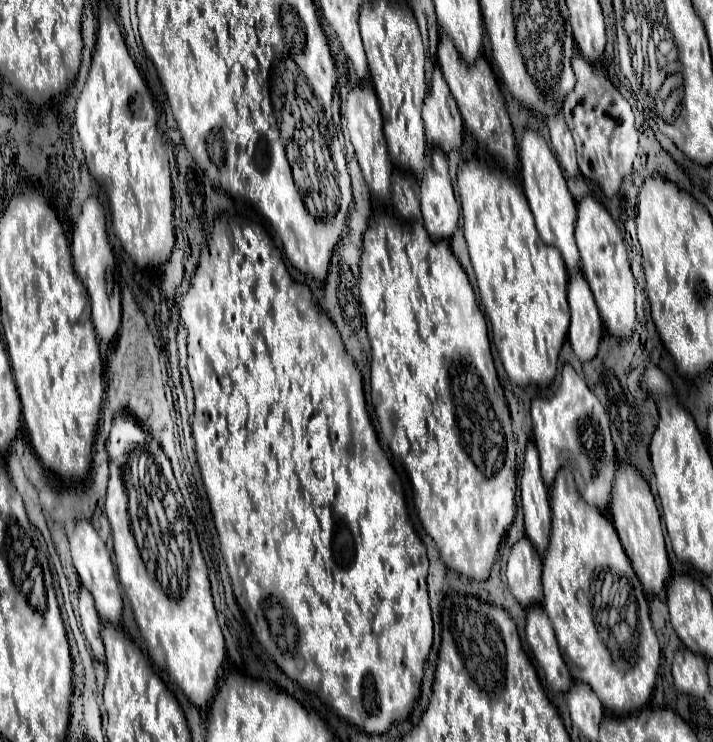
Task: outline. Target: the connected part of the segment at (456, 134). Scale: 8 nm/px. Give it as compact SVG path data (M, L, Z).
M440 66L434 68L422 116L430 146L442 146L442 150L450 152L462 144L462 116Z

